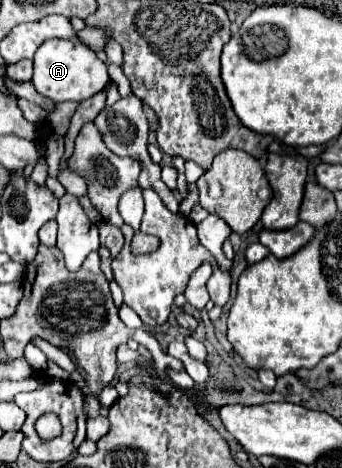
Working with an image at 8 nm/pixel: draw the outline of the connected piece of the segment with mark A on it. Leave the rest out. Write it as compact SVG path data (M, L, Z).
M49 39L45 41L35 57L33 57L35 69L33 69L33 87L53 99L55 103L59 101L85 101L89 97L93 97L97 91L101 91L105 87L105 83L109 81L107 75L107 65L93 53L89 51L85 45L81 45L79 41L71 39Z

